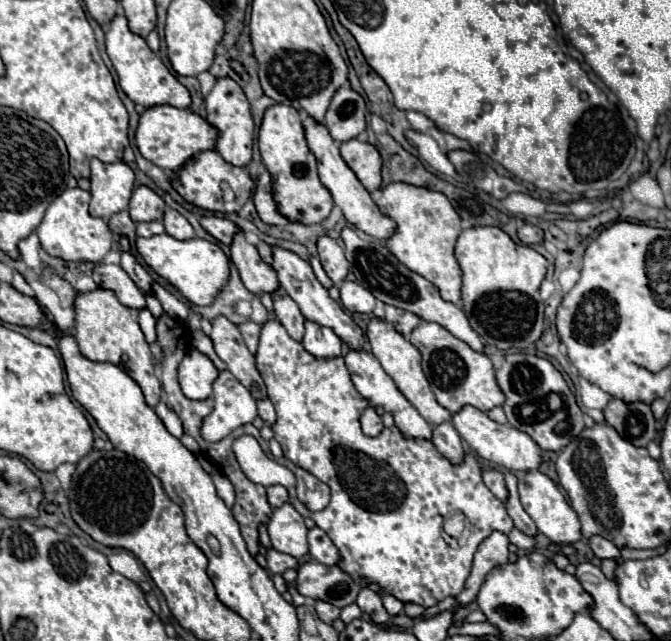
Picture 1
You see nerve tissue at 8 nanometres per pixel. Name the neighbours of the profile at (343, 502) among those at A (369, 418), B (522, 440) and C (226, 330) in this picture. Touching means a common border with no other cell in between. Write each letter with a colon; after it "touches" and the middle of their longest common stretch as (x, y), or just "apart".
A: touches (361, 427)
B: touches (476, 456)
C: touches (261, 376)

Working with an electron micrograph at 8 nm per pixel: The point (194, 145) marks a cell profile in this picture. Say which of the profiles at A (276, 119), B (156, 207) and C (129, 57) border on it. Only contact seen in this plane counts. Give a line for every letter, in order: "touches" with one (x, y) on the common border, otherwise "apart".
A: apart
B: apart
C: touches (165, 104)

